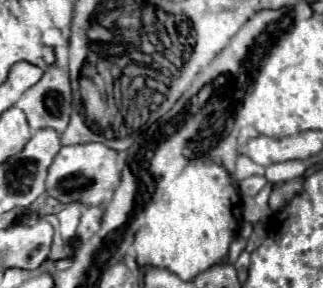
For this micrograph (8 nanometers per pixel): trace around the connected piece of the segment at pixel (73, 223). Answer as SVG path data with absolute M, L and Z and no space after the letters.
M69 202L61 204L61 208L55 214L39 214L39 218L47 218L53 226L59 226L61 238L65 242L71 242L75 238L79 218L81 218L81 204L79 202Z

